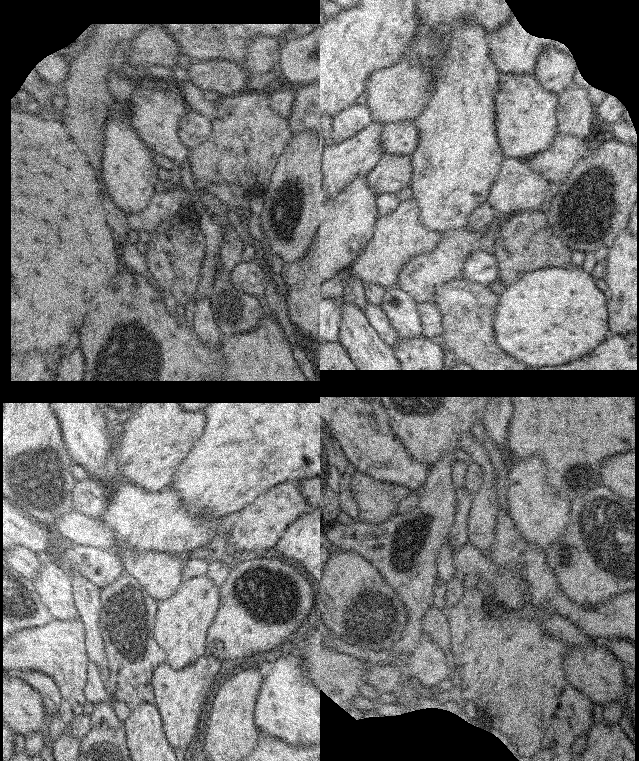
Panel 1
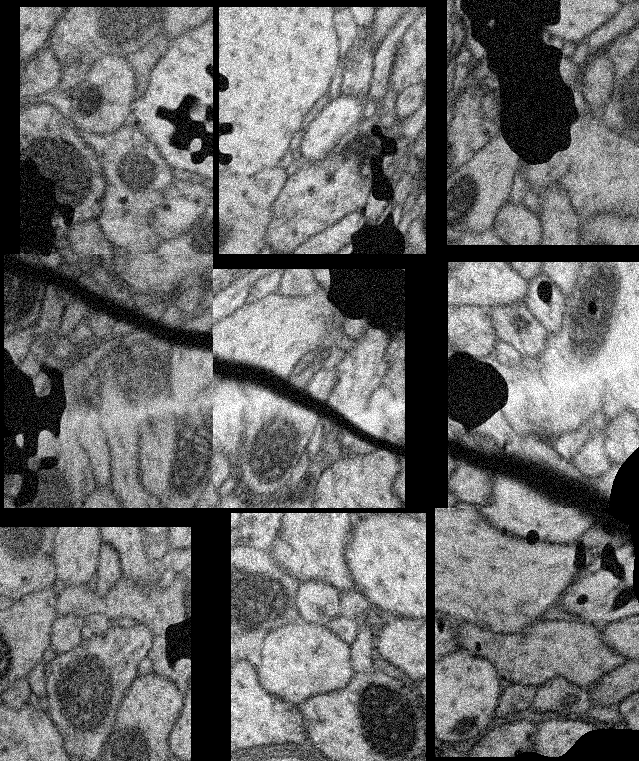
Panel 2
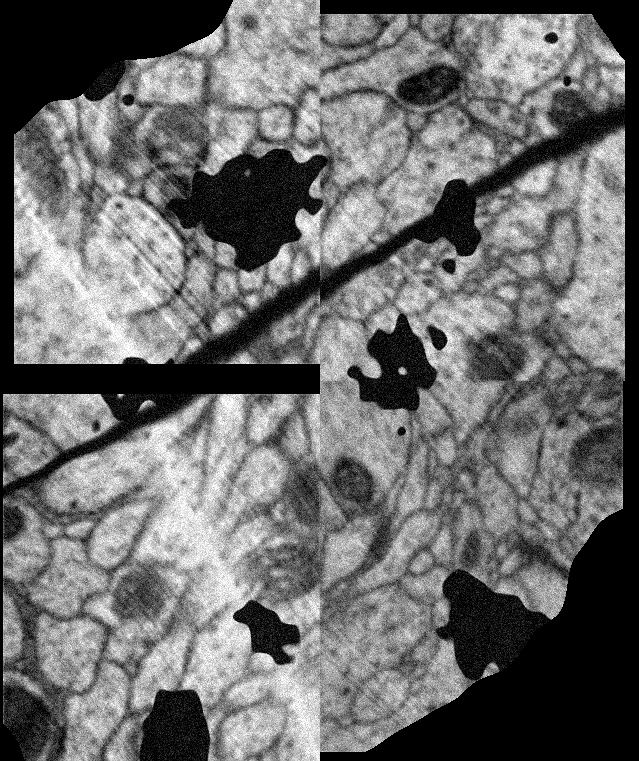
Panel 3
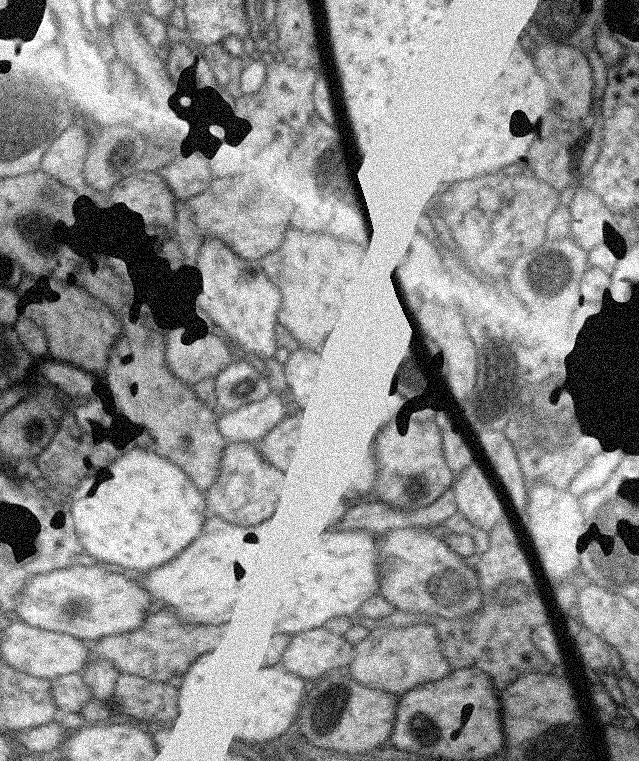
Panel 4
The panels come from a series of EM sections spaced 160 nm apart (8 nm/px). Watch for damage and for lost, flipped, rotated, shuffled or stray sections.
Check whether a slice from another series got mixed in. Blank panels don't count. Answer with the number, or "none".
none

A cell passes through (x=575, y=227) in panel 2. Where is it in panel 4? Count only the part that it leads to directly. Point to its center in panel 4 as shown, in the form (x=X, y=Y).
(x=111, y=158)

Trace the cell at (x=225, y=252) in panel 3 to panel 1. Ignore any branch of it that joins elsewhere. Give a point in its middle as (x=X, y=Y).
(x=419, y=277)

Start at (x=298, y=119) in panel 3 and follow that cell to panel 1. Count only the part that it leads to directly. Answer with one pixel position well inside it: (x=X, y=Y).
(x=344, y=163)

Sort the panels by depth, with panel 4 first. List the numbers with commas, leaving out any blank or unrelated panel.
4, 2, 1, 3

